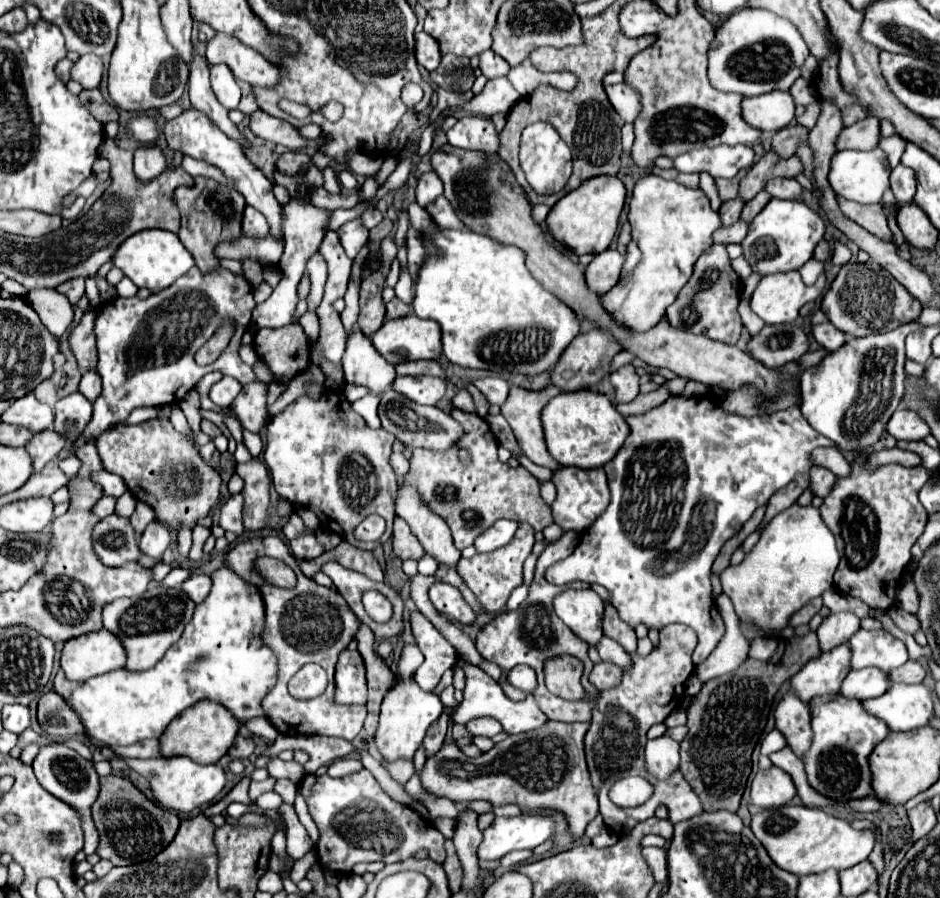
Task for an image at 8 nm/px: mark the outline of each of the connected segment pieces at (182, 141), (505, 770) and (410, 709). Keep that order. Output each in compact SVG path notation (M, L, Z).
M187 108L183 110L177 118L173 120L167 120L161 128L161 132L165 134L167 142L169 142L169 148L171 150L181 150L185 156L193 156L197 160L205 160L213 166L217 166L221 172L225 172L227 178L231 178L235 182L235 188L245 196L247 204L255 206L257 210L261 210L271 226L271 236L279 242L283 242L283 230L281 230L281 224L283 224L283 206L275 200L273 192L271 192L271 186L269 186L269 180L263 176L263 172L259 168L255 168L247 156L243 154L241 146L237 142L233 142L227 134L223 134L217 126L213 126L213 122L199 110L195 108Z
M551 720L537 730L505 738L479 758L467 758L455 742L445 742L437 754L425 760L419 778L431 794L445 796L457 804L489 800L493 806L517 804L523 812L541 808L561 812L567 820L571 838L581 840L587 824L599 814L583 754L587 726L587 722L565 724Z
M405 644L401 658L397 662L395 684L389 688L389 692L385 694L385 698L381 702L381 716L379 716L375 746L377 746L379 754L389 762L393 762L397 758L413 758L415 750L419 748L419 744L425 738L429 724L435 722L439 718L439 714L443 712L443 704L441 704L439 696L433 692L421 690L417 686L417 682L413 680L413 674L421 664L423 664L421 650L415 644Z

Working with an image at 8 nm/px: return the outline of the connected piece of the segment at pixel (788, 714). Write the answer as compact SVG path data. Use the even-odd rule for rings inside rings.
M787 692L775 710L775 728L785 736L793 754L803 758L813 740L809 704L801 704L793 692Z

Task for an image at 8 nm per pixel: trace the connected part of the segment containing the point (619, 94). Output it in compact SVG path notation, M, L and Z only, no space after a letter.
M615 84L615 86L605 86L607 98L615 112L621 116L623 122L633 122L641 110L641 102L637 98L637 92L629 90L625 84Z

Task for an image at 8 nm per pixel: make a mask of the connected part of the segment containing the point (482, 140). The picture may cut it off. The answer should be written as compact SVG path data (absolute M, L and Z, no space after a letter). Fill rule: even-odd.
M463 116L457 124L447 130L447 140L453 146L465 150L479 150L485 154L497 154L499 150L499 132L489 118L481 116Z

